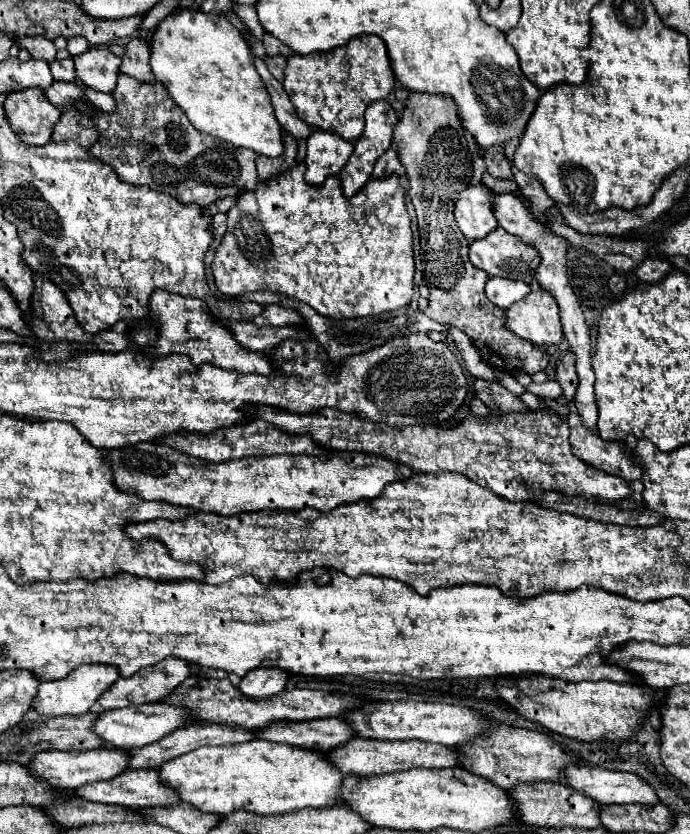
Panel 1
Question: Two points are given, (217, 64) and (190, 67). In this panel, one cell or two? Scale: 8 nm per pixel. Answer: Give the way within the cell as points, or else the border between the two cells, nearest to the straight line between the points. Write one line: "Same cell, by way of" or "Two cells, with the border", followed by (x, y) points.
Same cell, by way of (213, 56), (192, 64)

